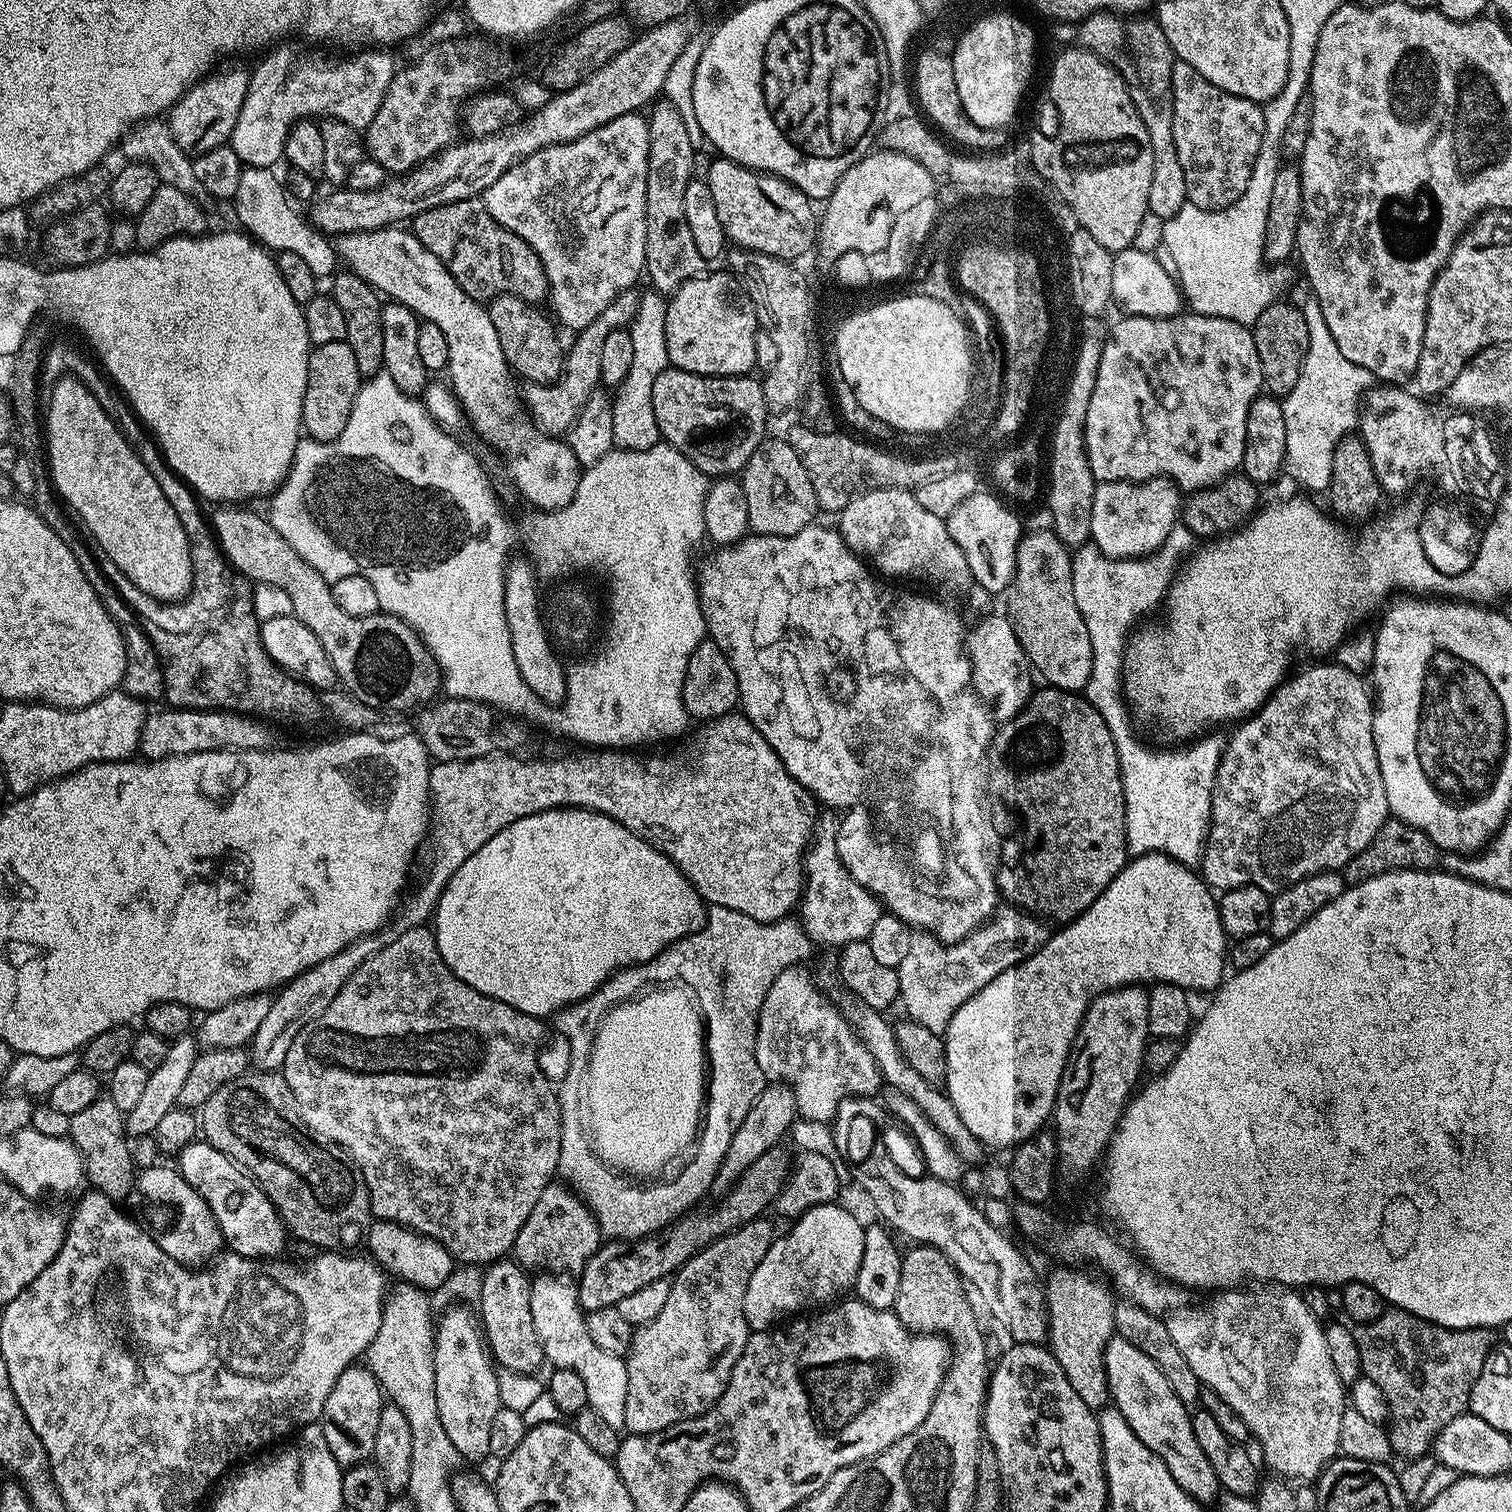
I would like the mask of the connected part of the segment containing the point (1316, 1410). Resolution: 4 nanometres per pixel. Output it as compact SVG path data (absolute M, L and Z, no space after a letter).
M1252 1286L1247 1290L1220 1290L1209 1296L1212 1297L1205 1304L1192 1304L1189 1308L1176 1308L1172 1313L1171 1311L1167 1313L1164 1325L1166 1330L1170 1330L1170 1338L1174 1338L1174 1346L1178 1346L1182 1358L1186 1358L1186 1362L1190 1365L1190 1370L1198 1374L1201 1385L1213 1388L1239 1414L1242 1422L1246 1422L1249 1433L1260 1443L1260 1452L1264 1455L1265 1462L1276 1471L1273 1473L1277 1477L1287 1478L1292 1482L1315 1481L1327 1468L1328 1463L1337 1459L1340 1452L1338 1430L1342 1430L1342 1414L1346 1407L1346 1385L1338 1378L1338 1373L1334 1371L1334 1365L1330 1362L1330 1353L1326 1351L1325 1325L1312 1313L1310 1306L1306 1306L1304 1297L1299 1291L1289 1290L1283 1286Z

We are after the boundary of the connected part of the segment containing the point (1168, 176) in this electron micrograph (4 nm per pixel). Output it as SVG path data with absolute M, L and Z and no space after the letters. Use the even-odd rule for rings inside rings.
M1095 12L1079 21L1076 32L1079 47L1102 58L1126 82L1134 110L1150 134L1150 150L1154 150L1154 175L1150 182L1149 212L1158 218L1169 220L1188 203L1186 177L1178 163L1178 150L1174 150L1174 98L1170 86L1170 70L1174 70L1177 59L1172 54L1162 26L1148 14L1117 14L1115 12Z

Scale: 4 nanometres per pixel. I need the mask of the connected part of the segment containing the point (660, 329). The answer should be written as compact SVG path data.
M655 290L640 292L638 310L634 314L630 331L634 342L634 359L626 378L614 390L613 442L617 448L626 450L650 450L650 446L661 443L658 422L654 419L654 382L662 370L670 367L666 350L666 310L668 300Z

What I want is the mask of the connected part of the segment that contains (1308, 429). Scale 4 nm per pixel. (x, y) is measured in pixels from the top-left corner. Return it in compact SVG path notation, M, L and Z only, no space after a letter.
M1315 298L1309 299L1306 304L1307 311L1311 314L1306 315L1306 330L1310 330L1310 350L1306 350L1306 362L1302 366L1302 374L1298 378L1294 390L1290 390L1290 394L1282 397L1282 418L1286 418L1286 454L1284 459L1286 461L1286 476L1293 480L1296 484L1301 484L1304 488L1309 488L1312 492L1327 493L1332 487L1332 463L1334 462L1334 454L1336 447L1340 445L1340 441L1349 435L1348 432L1357 427L1358 421L1362 413L1362 397L1369 388L1373 387L1374 378L1366 370L1362 370L1362 366L1354 366L1354 362L1349 362L1342 354L1342 350L1338 350L1338 345L1335 344L1334 338L1330 335L1330 326L1326 326L1326 318L1322 318L1322 306L1318 306Z

